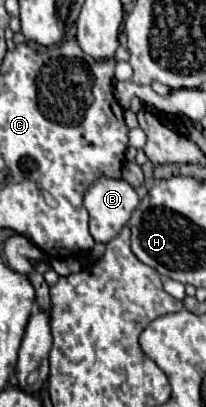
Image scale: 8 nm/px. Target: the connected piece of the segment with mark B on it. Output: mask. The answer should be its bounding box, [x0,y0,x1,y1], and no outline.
[85,175,139,243]

